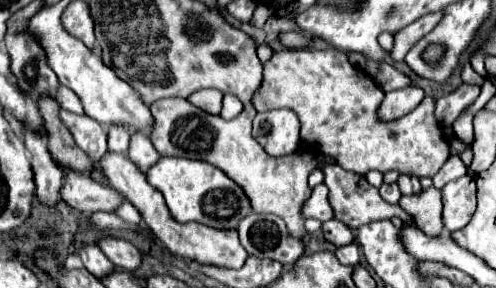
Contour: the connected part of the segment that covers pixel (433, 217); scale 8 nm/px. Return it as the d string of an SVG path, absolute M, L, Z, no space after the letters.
M435 187L425 189L423 193L402 196L399 205L415 217L415 227L429 237L439 237L443 233L441 221L441 191Z

